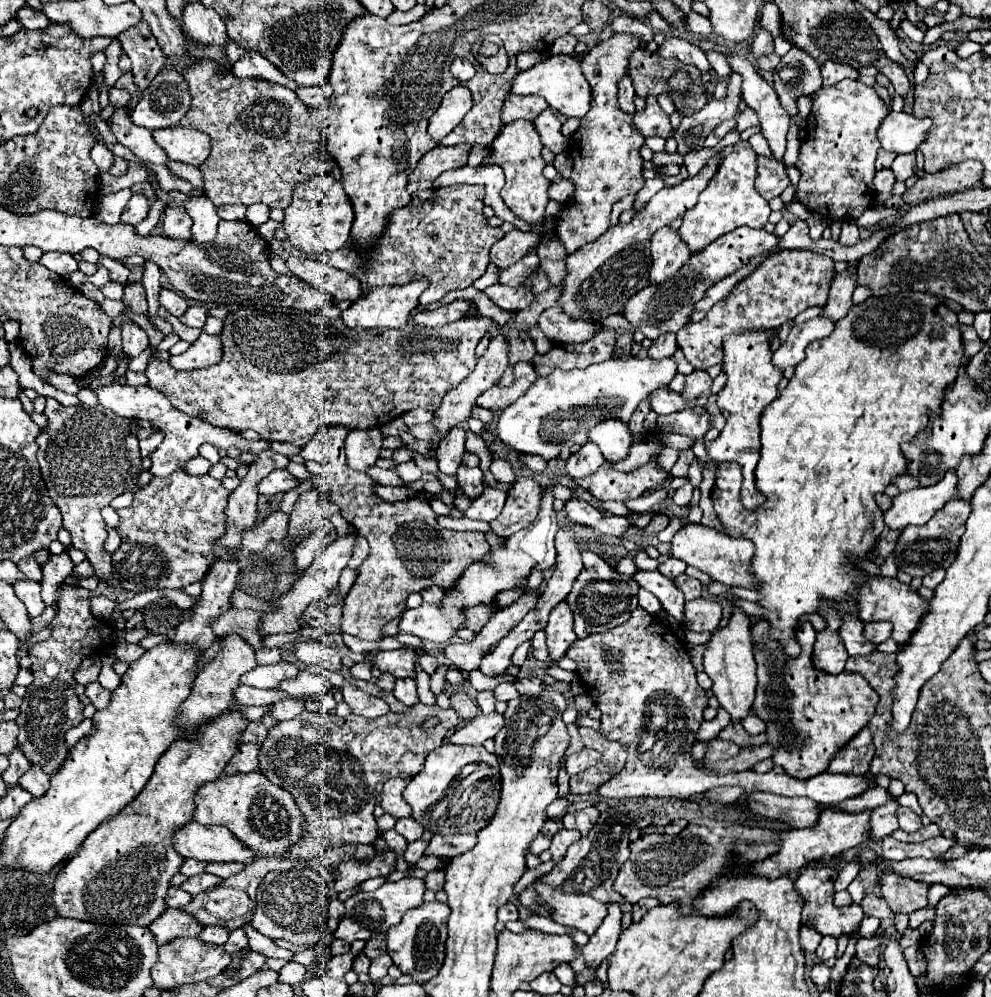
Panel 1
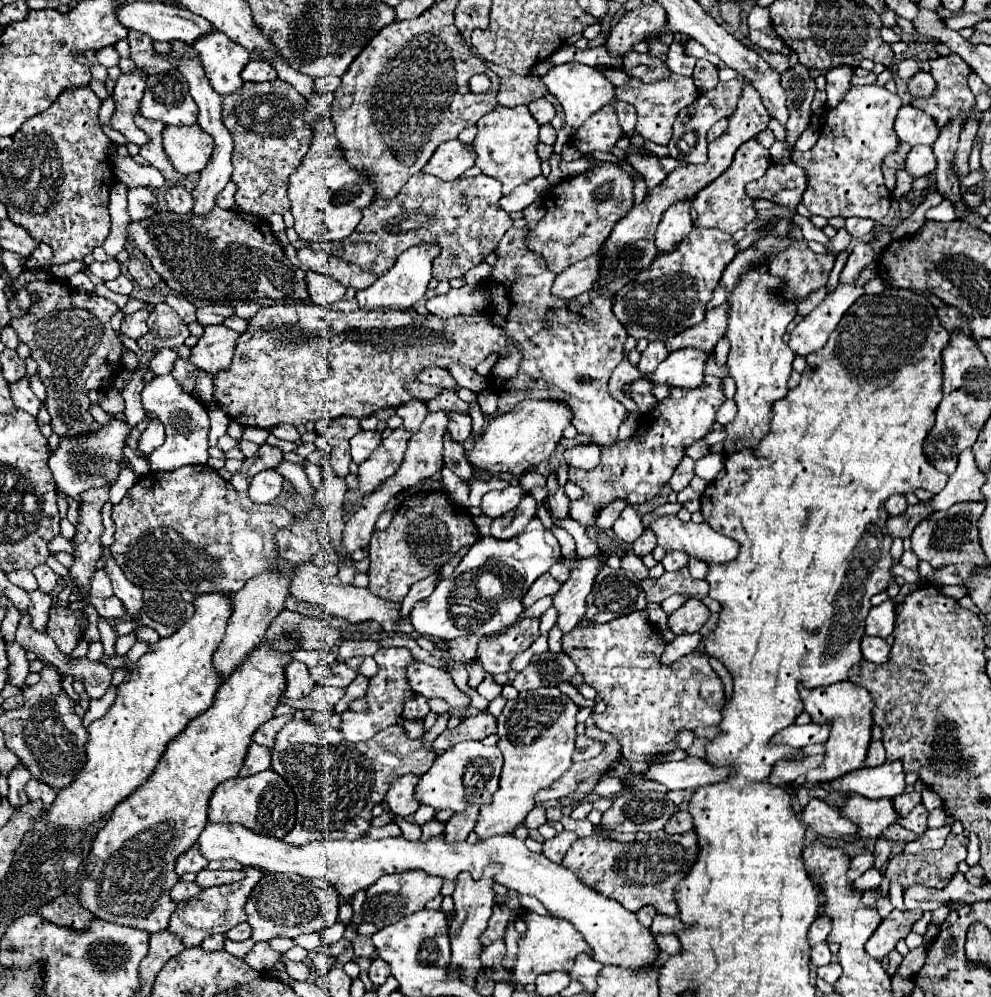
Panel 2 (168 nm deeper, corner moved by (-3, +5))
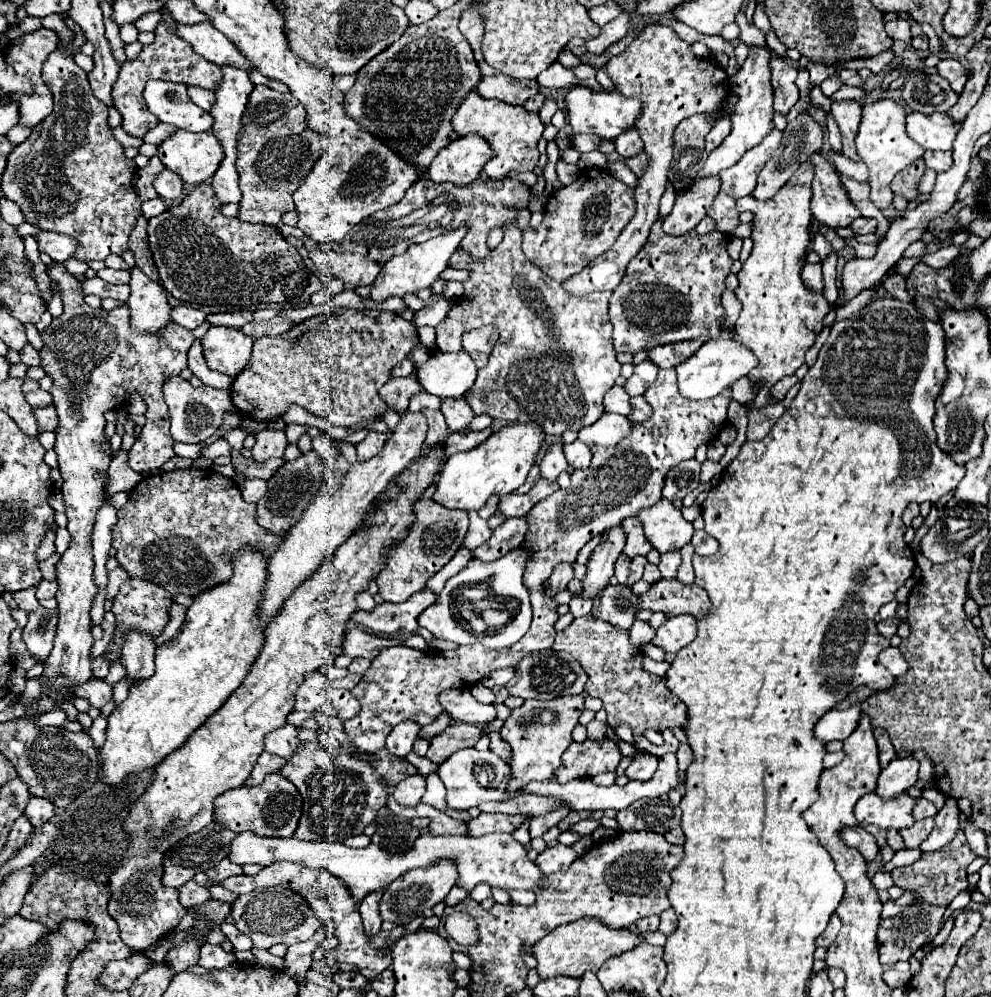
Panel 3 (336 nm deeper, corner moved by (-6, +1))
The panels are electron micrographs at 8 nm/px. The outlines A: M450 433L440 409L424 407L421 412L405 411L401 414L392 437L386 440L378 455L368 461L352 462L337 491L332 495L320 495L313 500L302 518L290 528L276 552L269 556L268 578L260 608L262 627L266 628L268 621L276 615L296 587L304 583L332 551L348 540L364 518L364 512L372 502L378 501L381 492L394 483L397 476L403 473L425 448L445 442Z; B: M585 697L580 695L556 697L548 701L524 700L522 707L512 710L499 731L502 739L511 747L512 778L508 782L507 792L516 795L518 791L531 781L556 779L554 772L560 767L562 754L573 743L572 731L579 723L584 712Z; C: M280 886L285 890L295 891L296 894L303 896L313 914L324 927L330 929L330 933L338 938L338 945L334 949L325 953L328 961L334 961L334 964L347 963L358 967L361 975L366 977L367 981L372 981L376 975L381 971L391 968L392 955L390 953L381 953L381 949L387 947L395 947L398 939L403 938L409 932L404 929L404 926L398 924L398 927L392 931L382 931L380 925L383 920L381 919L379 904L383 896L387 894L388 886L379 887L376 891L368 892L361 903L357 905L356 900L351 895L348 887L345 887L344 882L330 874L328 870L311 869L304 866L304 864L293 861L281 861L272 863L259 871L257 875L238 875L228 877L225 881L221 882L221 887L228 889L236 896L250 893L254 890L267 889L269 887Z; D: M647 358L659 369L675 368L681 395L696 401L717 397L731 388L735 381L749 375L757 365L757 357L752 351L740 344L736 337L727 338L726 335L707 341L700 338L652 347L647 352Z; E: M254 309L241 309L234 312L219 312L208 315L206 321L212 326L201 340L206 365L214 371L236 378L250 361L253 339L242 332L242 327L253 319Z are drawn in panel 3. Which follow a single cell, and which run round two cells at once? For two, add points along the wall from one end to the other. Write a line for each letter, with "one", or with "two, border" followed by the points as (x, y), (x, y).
A: two, border (421, 411), (427, 423), (424, 440), (425, 447)
B: one
C: two, border (358, 905), (364, 930), (372, 935), (380, 930)
D: two, border (705, 341), (690, 355), (675, 368)
E: two, border (212, 326), (234, 326), (240, 329)

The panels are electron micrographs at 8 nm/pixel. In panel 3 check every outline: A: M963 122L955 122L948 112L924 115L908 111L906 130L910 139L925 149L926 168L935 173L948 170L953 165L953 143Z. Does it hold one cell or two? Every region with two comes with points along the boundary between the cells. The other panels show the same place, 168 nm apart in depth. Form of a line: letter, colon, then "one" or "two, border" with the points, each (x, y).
A: two, border (925, 150), (939, 150), (952, 150)

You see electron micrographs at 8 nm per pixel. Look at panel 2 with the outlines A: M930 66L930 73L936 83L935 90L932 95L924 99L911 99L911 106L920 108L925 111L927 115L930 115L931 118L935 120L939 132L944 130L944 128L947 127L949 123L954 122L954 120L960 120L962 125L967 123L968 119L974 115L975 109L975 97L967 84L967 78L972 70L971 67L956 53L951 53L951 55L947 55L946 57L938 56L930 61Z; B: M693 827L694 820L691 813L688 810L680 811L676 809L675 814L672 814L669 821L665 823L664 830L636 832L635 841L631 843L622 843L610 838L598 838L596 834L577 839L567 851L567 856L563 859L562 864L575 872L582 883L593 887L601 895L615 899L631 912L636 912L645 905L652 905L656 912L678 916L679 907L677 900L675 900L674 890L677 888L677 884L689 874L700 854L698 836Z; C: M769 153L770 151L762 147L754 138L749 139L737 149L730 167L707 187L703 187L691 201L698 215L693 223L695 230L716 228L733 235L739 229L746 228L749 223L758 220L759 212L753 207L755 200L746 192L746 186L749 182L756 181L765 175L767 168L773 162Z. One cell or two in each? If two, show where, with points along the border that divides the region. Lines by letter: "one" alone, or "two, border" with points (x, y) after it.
A: one
B: two, border (692, 829), (677, 833), (663, 830)
C: one

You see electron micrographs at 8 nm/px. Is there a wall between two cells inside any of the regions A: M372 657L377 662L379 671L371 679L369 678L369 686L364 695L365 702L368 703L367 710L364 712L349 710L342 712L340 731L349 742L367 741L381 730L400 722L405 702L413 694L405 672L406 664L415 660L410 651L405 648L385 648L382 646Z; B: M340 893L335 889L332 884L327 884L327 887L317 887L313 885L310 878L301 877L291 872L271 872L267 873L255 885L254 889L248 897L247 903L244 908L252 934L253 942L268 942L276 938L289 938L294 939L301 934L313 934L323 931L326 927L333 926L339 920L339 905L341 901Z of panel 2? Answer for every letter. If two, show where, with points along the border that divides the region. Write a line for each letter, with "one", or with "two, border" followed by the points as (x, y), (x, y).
A: one
B: one

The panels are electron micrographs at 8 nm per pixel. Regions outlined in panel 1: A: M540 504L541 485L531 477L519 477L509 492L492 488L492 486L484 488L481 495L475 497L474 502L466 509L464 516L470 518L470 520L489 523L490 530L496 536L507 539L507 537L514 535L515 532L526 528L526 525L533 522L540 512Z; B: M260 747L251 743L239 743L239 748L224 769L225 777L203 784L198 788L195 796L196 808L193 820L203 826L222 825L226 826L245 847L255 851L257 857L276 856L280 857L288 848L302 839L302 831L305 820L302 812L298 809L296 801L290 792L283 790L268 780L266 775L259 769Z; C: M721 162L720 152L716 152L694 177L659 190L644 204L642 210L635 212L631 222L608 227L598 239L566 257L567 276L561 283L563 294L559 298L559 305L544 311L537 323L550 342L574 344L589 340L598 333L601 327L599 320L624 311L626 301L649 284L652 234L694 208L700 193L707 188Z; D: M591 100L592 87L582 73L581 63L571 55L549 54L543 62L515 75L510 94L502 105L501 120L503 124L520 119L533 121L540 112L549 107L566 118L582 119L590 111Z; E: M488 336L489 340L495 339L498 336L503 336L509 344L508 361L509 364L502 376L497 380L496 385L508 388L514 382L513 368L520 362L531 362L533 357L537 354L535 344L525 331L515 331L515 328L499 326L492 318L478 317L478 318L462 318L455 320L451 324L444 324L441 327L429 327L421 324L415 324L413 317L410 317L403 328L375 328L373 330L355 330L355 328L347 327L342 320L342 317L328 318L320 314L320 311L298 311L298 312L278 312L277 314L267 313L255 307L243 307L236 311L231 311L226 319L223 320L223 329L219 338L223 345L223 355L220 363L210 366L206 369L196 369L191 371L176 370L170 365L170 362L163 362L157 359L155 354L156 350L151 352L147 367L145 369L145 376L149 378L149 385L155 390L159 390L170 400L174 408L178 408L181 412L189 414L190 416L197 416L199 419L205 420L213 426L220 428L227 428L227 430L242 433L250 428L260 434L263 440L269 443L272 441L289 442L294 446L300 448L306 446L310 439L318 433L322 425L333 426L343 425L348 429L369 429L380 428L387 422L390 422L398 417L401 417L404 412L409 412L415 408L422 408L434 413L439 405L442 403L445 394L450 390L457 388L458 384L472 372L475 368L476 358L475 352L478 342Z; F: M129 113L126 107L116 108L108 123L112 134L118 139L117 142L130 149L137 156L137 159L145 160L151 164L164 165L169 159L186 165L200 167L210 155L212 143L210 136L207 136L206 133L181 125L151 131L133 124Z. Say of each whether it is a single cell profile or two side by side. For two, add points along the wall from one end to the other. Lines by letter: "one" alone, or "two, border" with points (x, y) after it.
A: two, border (507, 492), (503, 508), (489, 523)
B: two, border (257, 770), (248, 773), (225, 775)
C: two, border (559, 306), (572, 317), (597, 322)
D: two, border (510, 93), (539, 95), (549, 106)
E: one
F: two, border (153, 131), (153, 139), (169, 158)

